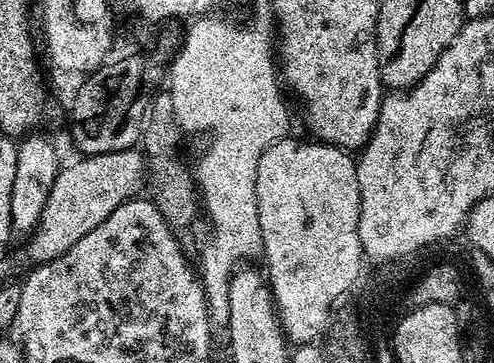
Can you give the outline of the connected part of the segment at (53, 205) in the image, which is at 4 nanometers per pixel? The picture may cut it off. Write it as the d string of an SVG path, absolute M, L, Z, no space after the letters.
M139 149L106 150L77 159L69 166L64 164L59 167L41 218L27 239L28 254L33 258L33 263L49 262L74 248L74 244L78 244L86 232L94 232L94 228L98 228L98 224L102 224L102 220L106 220L114 208L129 198L137 197L141 193L140 185L145 185L146 159Z

